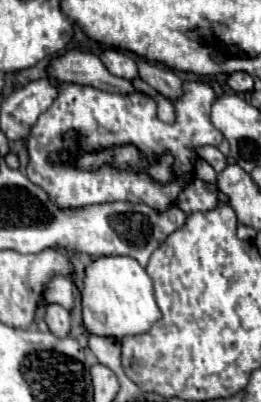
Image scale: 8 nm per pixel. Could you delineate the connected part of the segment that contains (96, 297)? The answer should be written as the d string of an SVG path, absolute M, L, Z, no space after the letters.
M104 256L86 266L82 318L84 328L90 334L112 336L116 340L146 332L160 318L160 308L154 300L154 286L146 270L128 256Z

